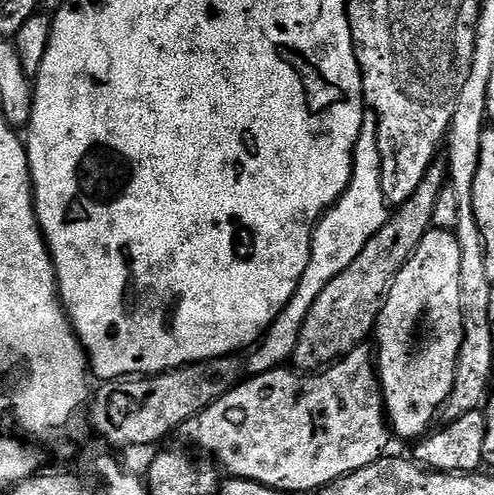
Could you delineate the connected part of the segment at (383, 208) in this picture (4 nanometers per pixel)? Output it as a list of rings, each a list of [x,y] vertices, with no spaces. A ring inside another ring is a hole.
[[[366,113],[363,120],[363,128],[359,132],[359,140],[355,144],[353,153],[353,175],[347,184],[347,188],[341,193],[340,198],[329,207],[321,216],[317,227],[313,229],[313,243],[311,244],[311,256],[307,264],[307,272],[299,280],[299,288],[291,296],[289,303],[279,312],[279,316],[269,329],[261,335],[259,341],[248,351],[249,359],[243,362],[243,370],[246,375],[266,374],[272,370],[282,369],[292,359],[295,352],[295,344],[299,340],[299,332],[303,328],[303,320],[307,320],[307,312],[311,312],[311,304],[319,300],[319,292],[363,252],[363,244],[383,228],[383,224],[389,219],[391,207],[385,201],[383,188],[379,184],[379,144],[377,143],[377,115]]]

